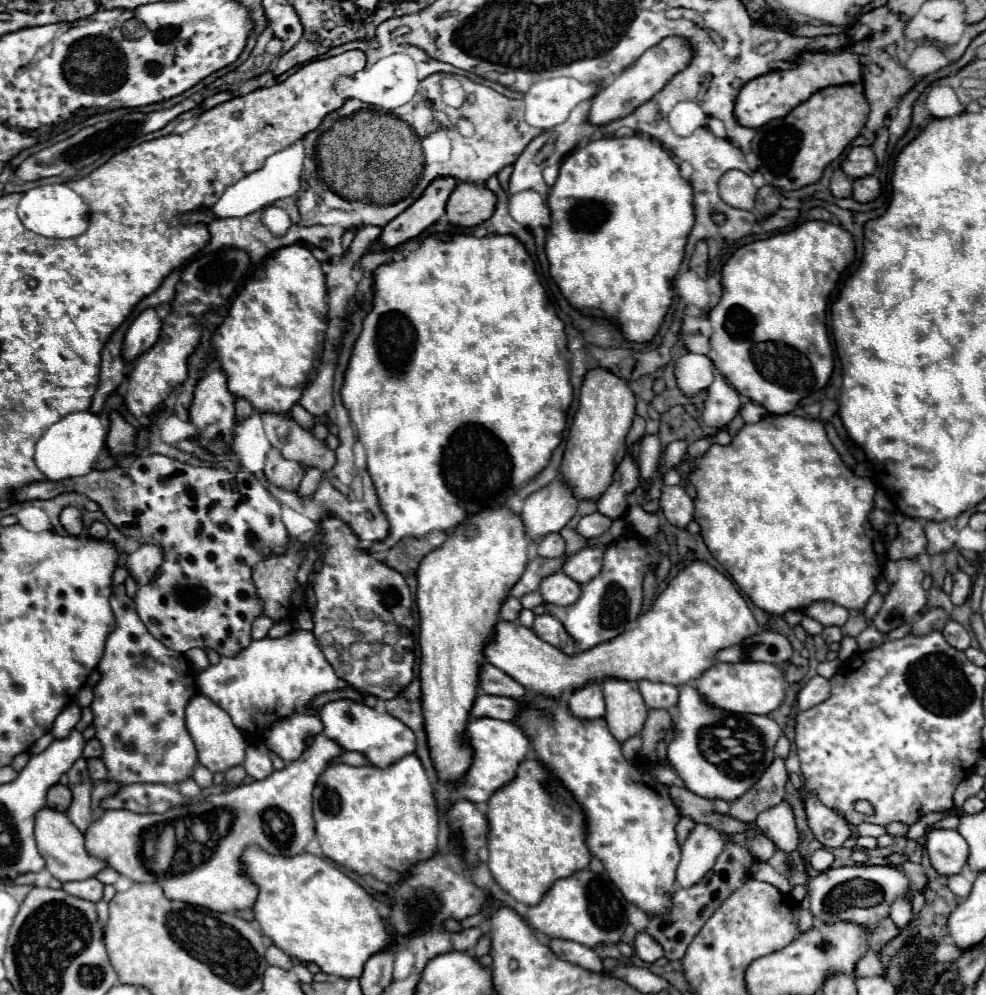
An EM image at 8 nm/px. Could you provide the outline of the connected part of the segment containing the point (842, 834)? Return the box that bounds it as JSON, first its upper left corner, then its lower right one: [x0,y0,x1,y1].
[805,793,851,849]

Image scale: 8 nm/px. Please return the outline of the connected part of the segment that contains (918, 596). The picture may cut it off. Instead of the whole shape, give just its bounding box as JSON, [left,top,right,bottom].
[873,559,927,633]

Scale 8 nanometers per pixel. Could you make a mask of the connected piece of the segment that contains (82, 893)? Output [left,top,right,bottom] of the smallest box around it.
[63,877,103,903]

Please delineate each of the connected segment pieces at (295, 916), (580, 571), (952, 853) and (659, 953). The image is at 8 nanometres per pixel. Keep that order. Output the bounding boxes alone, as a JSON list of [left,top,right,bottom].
[[241,845,391,979],[563,549,603,583],[925,829,969,877],[635,933,663,963]]

